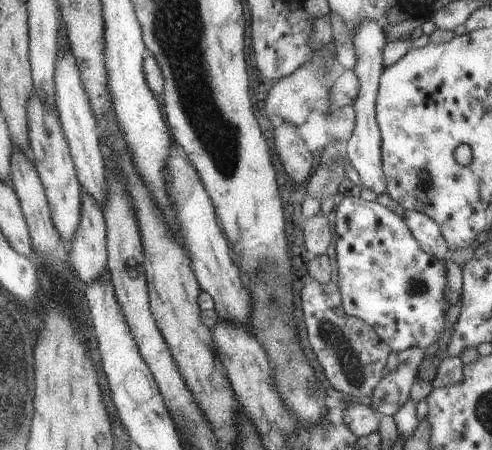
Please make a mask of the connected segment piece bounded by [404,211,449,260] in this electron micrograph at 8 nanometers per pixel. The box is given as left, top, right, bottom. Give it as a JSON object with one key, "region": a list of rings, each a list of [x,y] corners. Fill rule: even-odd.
{"region":[[[406,211],[404,219],[421,249],[442,260],[449,246],[438,224],[430,216],[418,211]]]}

